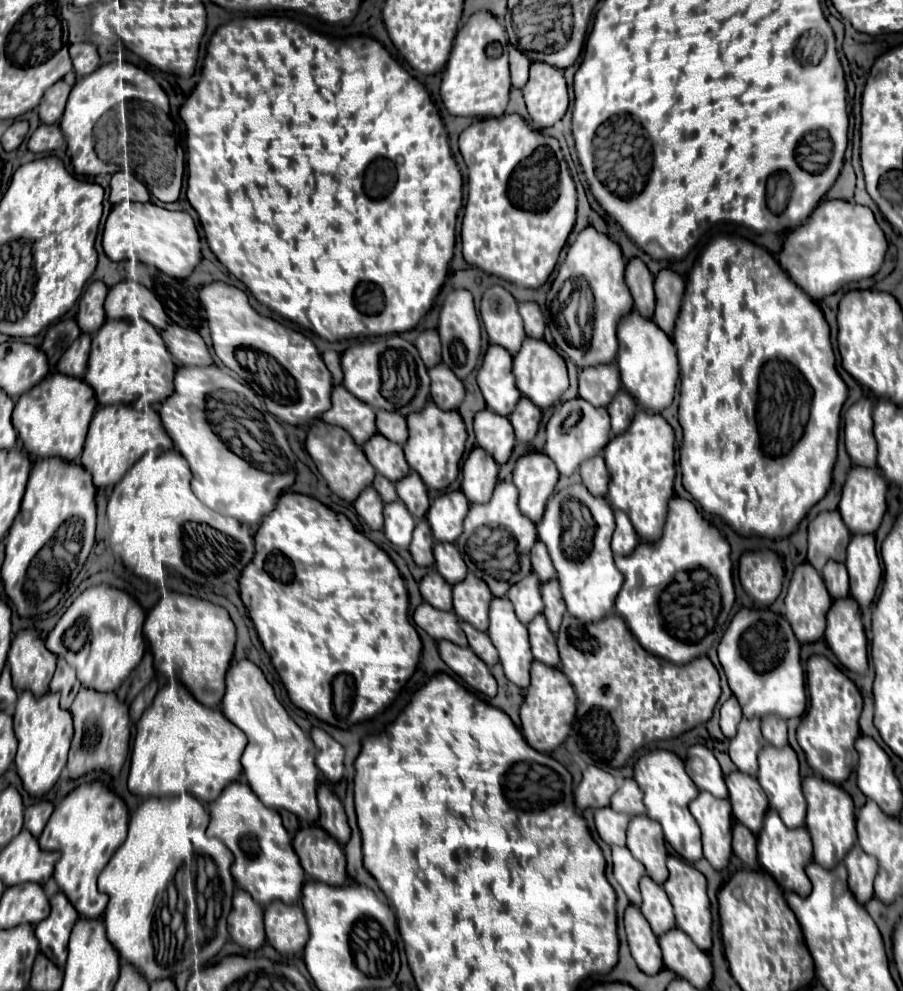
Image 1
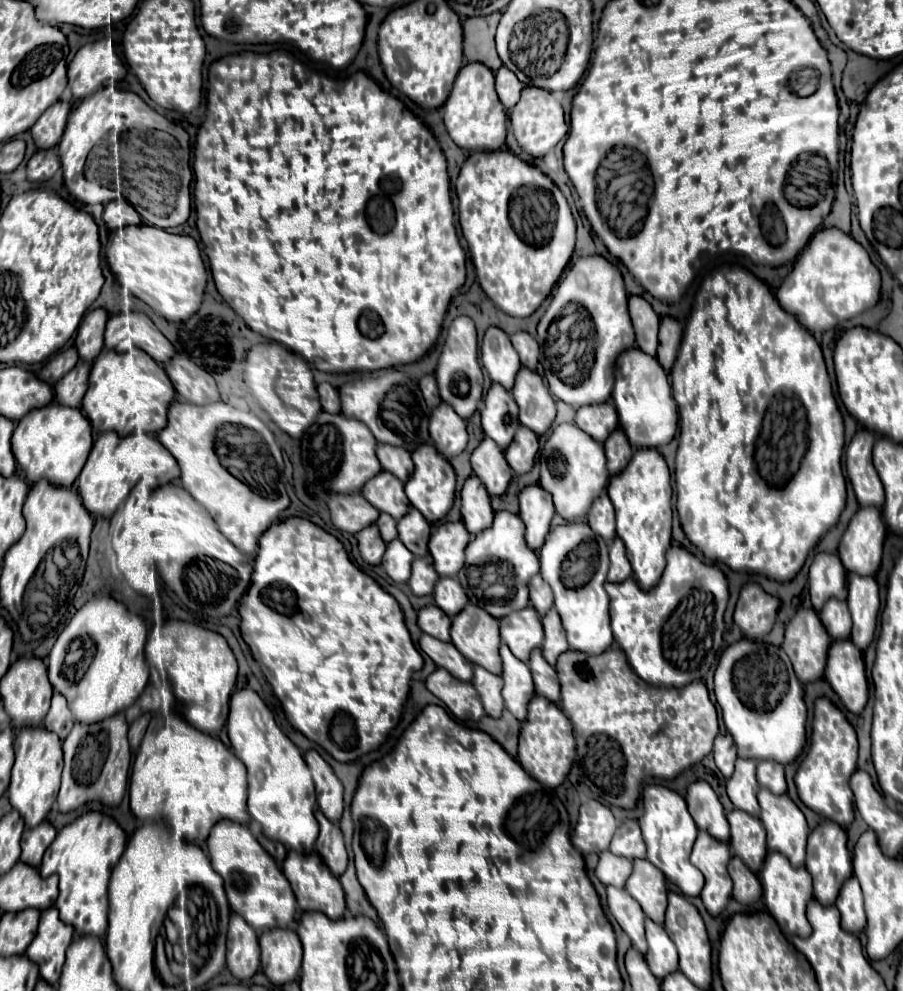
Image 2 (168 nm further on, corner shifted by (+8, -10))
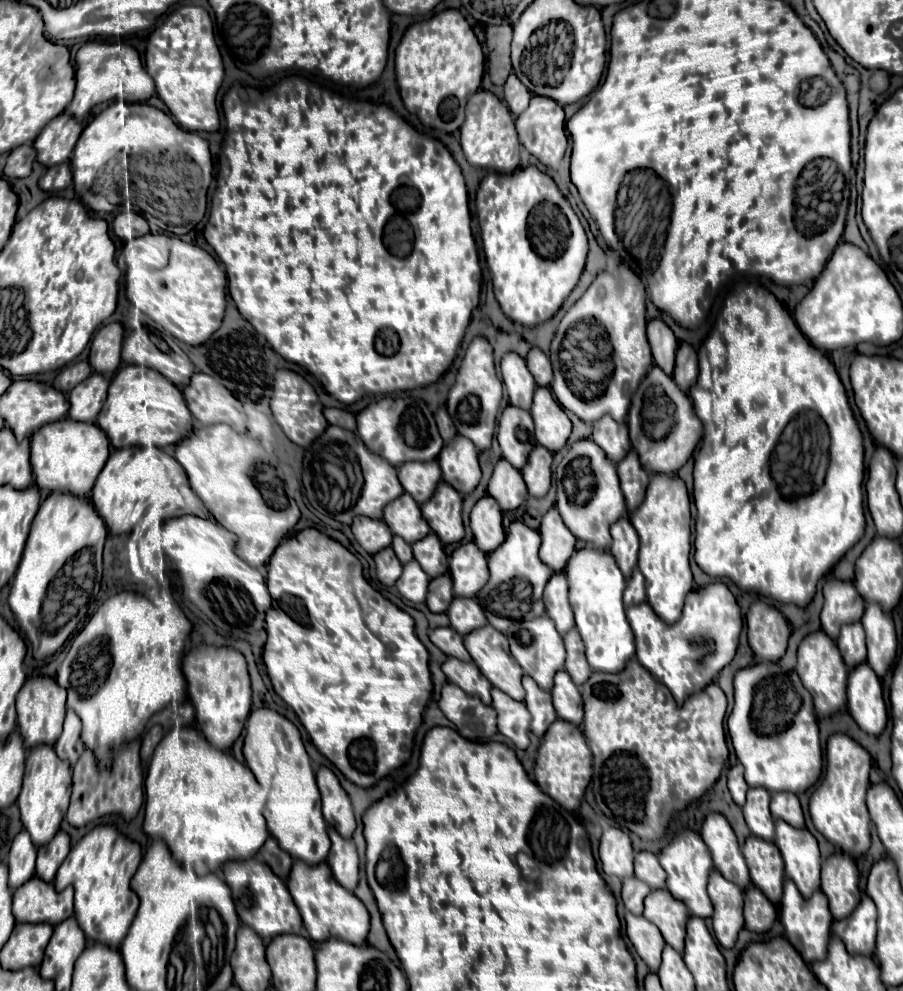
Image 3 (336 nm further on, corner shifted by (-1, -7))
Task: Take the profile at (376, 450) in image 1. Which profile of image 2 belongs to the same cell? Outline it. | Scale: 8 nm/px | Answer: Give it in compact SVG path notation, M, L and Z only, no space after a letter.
M383 471L383 475L379 475L379 479L371 479L371 483L367 483L367 487L363 487L363 497L377 511L391 515L395 521L403 519L409 511L409 501L403 491L403 483L387 471Z

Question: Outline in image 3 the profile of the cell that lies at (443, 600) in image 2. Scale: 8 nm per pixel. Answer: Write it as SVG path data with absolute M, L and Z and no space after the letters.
M454 596L448 606L450 624L458 634L468 634L474 628L480 628L486 624L486 616L482 608L478 606L476 598L464 600L464 596Z

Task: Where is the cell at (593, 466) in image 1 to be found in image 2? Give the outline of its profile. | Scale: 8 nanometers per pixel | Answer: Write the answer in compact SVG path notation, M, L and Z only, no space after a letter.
M603 493L603 495L591 505L587 523L589 523L589 527L591 527L599 537L603 537L605 543L611 543L611 541L617 537L617 531L615 531L615 511L613 511L613 507L611 507L611 501L609 501L607 493Z

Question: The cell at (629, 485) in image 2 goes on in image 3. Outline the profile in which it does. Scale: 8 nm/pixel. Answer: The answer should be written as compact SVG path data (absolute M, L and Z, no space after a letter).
M650 476L648 488L644 492L644 500L630 514L630 522L638 532L640 552L638 552L638 568L646 578L648 604L654 612L666 620L676 622L686 592L694 586L690 572L690 498L688 488L678 476Z

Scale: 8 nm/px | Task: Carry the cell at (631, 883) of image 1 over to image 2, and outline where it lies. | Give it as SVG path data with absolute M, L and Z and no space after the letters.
M607 887L607 903L609 903L609 911L617 919L617 923L625 931L625 935L631 939L633 947L641 955L645 955L647 953L645 915L643 915L639 903L635 903L635 899L631 899L631 895L627 895L627 891L615 891L615 887Z

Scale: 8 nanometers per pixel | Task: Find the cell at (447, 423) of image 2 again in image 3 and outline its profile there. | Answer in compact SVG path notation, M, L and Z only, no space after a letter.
M454 436L440 452L440 468L446 482L450 482L460 494L472 492L480 482L478 450L472 440Z

